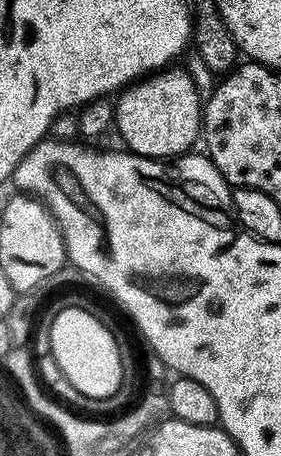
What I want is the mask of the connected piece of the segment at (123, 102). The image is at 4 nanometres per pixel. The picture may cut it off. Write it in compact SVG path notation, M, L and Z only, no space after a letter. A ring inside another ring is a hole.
M172 65L161 69L121 90L114 103L114 127L124 138L123 146L134 155L147 159L172 161L181 155L187 155L202 135L202 94L196 83L187 75L187 70L179 71L179 66Z

